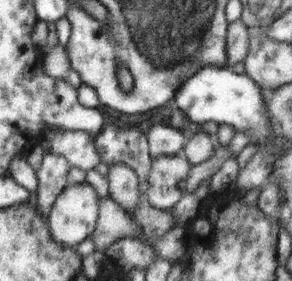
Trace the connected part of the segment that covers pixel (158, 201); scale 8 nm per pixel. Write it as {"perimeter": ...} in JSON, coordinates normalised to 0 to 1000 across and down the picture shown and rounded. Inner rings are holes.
{"perimeter":[[[620,544],[517,562],[514,669],[500,676],[507,719],[545,744],[579,747],[596,733],[637,687],[623,662],[651,591]]]}

